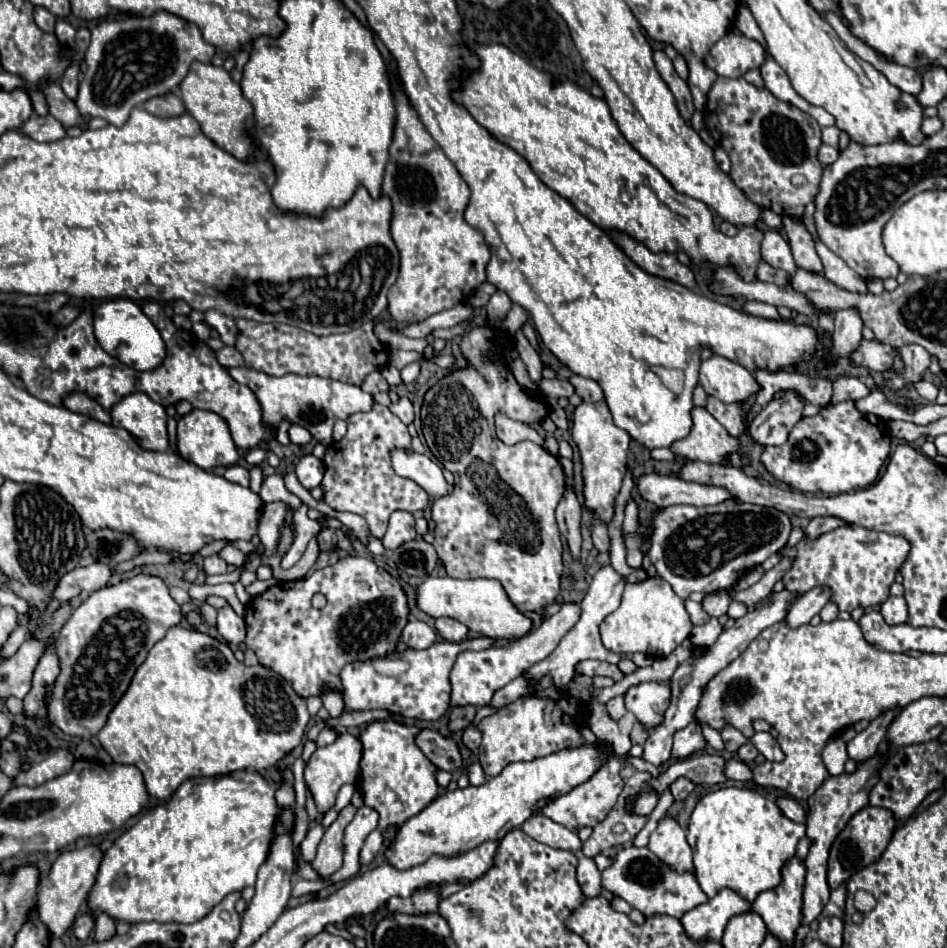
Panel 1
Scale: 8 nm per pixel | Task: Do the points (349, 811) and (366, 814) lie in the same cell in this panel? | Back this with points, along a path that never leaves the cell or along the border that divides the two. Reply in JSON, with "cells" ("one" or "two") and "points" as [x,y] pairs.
{"cells":"two","points":[[327,880],[343,866],[343,837],[347,825],[351,823],[356,815],[357,808]]}

